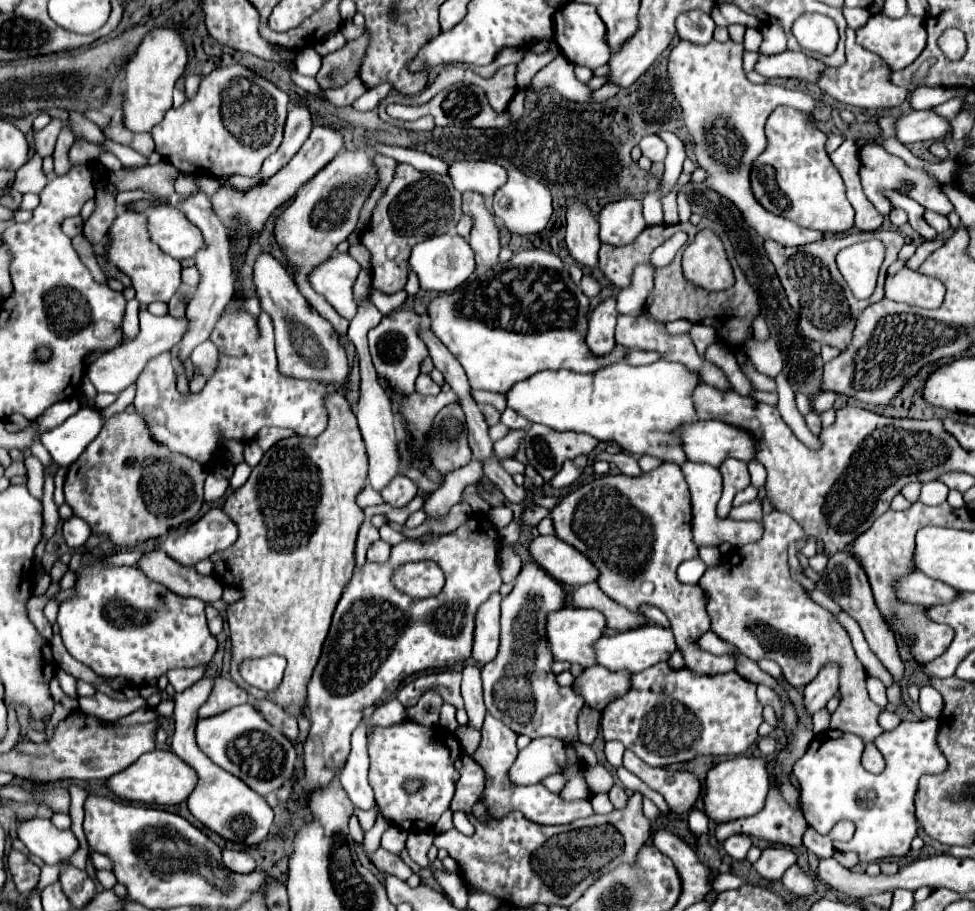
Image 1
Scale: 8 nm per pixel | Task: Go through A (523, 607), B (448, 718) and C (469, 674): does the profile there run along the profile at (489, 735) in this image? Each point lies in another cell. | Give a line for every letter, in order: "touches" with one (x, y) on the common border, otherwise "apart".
A: touches (503, 722)
B: apart
C: touches (483, 720)

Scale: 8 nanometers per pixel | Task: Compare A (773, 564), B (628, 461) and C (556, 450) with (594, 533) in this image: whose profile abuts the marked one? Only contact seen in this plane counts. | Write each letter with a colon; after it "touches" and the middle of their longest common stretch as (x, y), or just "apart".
A: touches (708, 615)
B: touches (630, 474)
C: apart

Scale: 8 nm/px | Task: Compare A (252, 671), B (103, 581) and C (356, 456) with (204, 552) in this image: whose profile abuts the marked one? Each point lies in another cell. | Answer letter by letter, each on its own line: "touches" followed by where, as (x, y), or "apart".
A: apart
B: apart
C: touches (237, 533)

